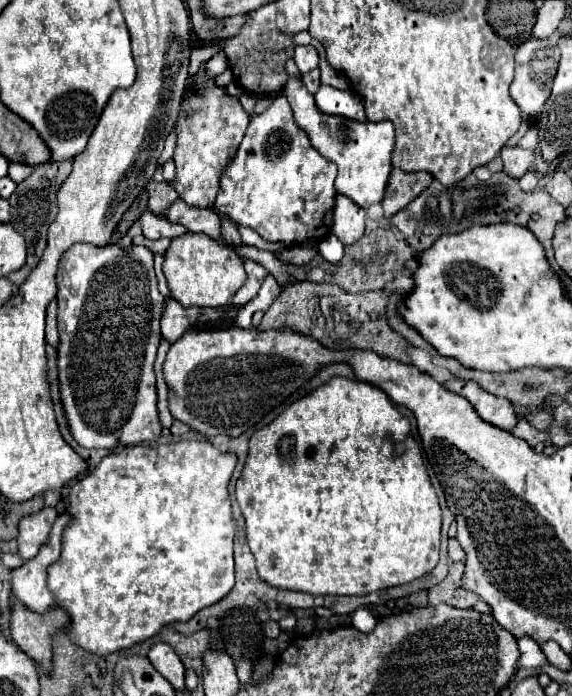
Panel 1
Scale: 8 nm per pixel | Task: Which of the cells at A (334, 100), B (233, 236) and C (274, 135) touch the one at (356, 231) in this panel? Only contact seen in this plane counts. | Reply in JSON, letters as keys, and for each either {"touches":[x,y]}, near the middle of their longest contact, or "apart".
{"A":"apart","B":"apart","C":{"touches":[332,212]}}

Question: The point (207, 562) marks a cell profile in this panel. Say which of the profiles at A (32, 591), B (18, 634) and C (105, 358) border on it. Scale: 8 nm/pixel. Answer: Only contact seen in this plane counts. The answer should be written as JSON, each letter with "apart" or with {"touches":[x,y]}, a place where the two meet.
{"A":{"touches":[57,559]},"B":{"touches":[67,614]},"C":{"touches":[135,445]}}

